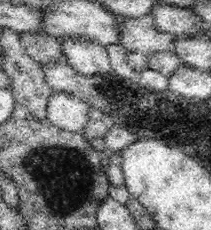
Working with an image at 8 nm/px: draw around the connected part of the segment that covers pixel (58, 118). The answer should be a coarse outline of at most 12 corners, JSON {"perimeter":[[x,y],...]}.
{"perimeter":[[54,92],[47,121],[82,133],[90,107],[74,95]]}

